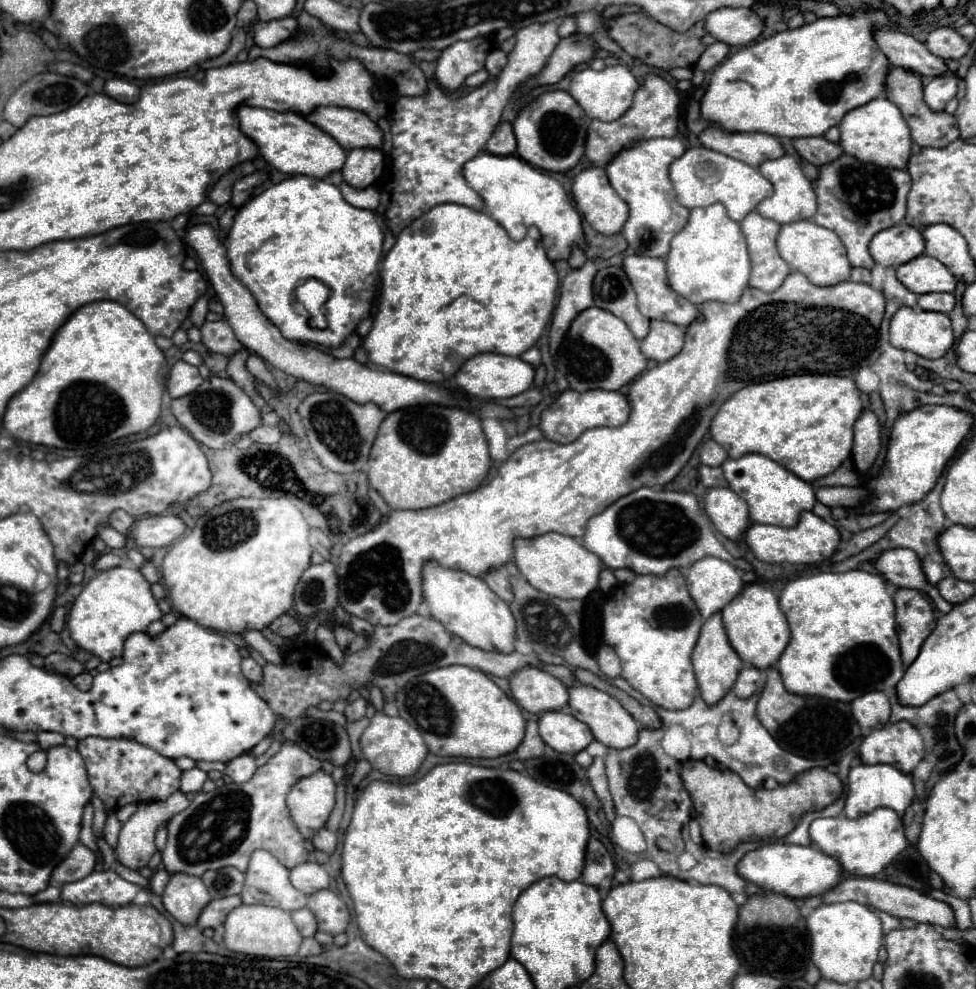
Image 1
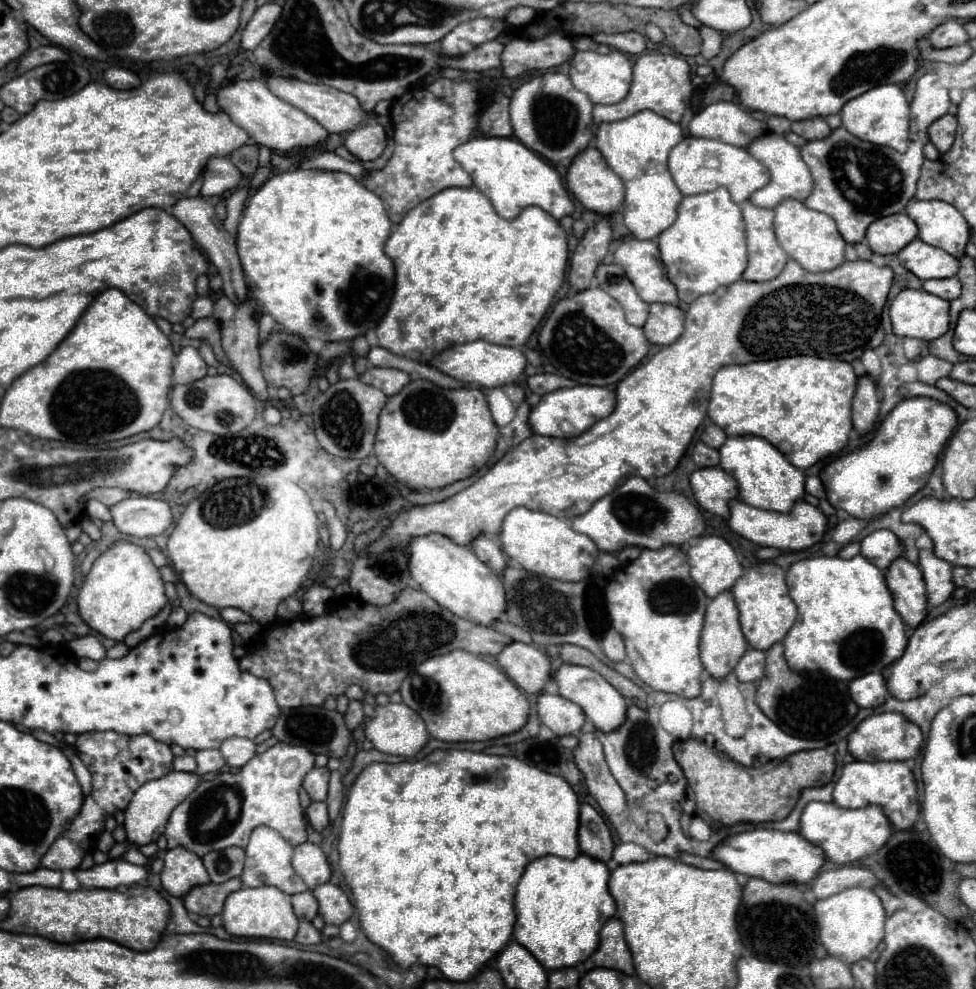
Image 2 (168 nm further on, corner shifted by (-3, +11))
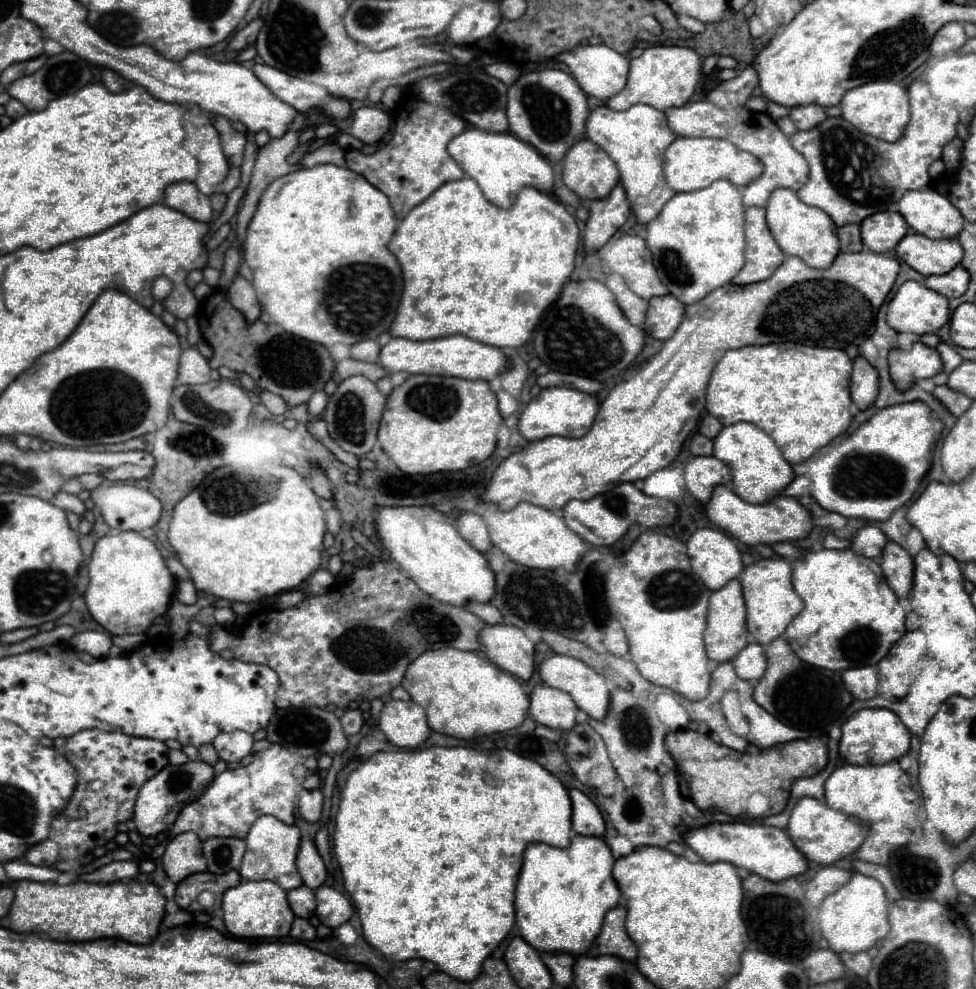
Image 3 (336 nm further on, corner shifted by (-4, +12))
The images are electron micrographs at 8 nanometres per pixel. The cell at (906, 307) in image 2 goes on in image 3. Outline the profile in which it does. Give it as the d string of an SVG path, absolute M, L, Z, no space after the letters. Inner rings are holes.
M905 281L889 301L887 323L899 333L935 333L949 321L949 301L923 283Z

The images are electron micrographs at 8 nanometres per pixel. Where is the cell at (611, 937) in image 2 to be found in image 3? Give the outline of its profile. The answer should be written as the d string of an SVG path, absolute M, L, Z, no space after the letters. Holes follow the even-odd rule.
M621 905L607 911L603 929L593 941L589 955L617 955L627 961L633 961L637 957L637 947L625 931L625 917L627 909Z

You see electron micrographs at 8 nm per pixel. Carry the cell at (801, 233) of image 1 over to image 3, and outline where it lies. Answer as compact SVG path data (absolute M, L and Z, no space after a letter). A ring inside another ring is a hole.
M775 189L769 197L765 211L767 211L765 215L767 225L785 255L801 257L809 267L815 269L823 269L833 263L835 255L839 253L839 239L837 239L837 227L825 211L821 211L819 207L805 205L791 189Z

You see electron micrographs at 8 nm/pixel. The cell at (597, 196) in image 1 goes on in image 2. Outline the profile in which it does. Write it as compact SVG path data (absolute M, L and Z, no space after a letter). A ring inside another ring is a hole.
M594 146L586 148L586 152L580 152L574 158L574 162L570 164L568 174L566 174L566 184L580 204L584 204L588 210L592 210L600 216L610 216L610 214L618 212L618 208L624 204L626 188L624 188L620 176L612 172L612 168L606 164L604 156Z

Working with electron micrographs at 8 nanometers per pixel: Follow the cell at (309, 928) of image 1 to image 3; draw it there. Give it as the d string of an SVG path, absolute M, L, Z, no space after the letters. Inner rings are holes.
M301 885L297 889L291 889L287 893L287 899L289 899L289 905L297 917L309 919L315 913L315 893L309 887Z

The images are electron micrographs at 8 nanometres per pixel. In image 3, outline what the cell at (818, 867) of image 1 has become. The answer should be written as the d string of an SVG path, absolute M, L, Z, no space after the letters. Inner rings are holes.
M709 823L697 829L689 829L683 835L683 841L693 849L705 863L727 861L735 867L743 867L749 873L761 875L769 881L783 881L797 877L807 871L807 859L791 843L789 835L783 829L767 825L747 825L747 823Z

